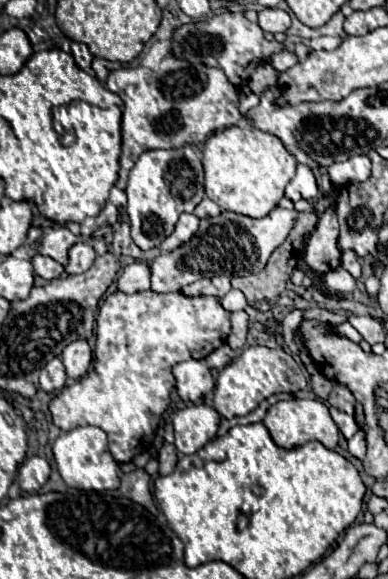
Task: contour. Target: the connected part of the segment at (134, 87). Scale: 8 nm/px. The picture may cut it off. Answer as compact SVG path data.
M166 57L156 69L122 67L108 75L106 87L124 101L122 115L122 157L116 187L124 189L130 169L138 155L150 149L174 149L182 143L200 145L218 129L232 127L240 121L236 87L216 67L194 67L184 59Z

